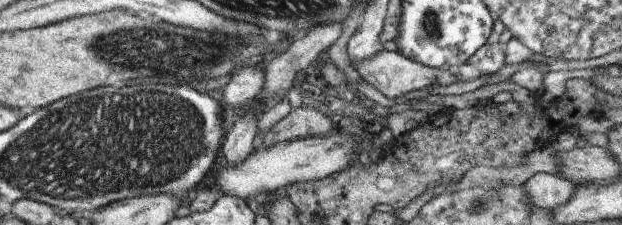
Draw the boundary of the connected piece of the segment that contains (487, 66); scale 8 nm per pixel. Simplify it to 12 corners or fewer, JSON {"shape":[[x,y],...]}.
{"shape":[[488,43],[454,68],[457,81],[496,73],[505,46]]}

